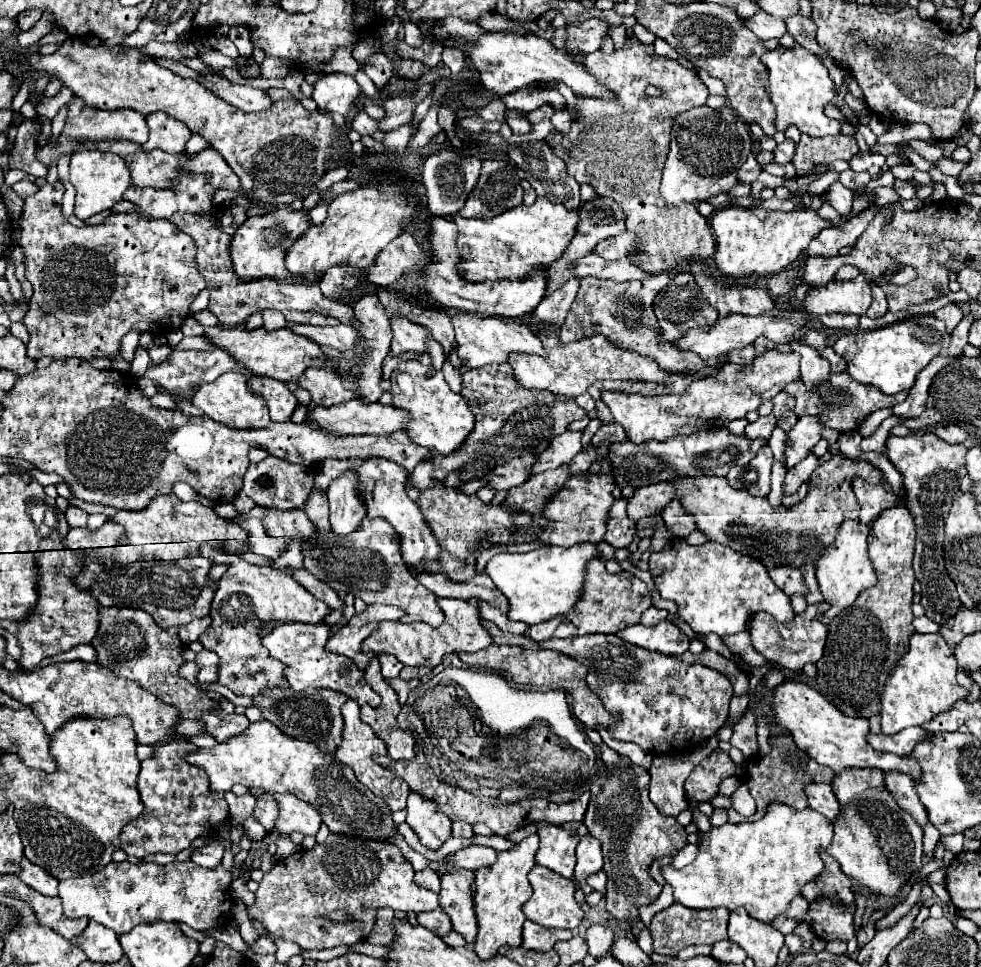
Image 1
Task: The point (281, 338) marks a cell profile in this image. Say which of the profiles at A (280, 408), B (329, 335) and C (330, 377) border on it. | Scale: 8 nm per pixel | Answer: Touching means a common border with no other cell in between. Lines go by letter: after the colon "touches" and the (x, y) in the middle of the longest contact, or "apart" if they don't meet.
A: touches (270, 377)
B: touches (302, 335)
C: touches (311, 368)

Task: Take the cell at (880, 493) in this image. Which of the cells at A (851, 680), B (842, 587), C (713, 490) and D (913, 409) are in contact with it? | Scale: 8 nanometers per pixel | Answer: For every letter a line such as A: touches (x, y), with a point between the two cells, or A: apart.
A: touches (884, 509)
B: touches (862, 522)
C: touches (854, 492)
D: apart

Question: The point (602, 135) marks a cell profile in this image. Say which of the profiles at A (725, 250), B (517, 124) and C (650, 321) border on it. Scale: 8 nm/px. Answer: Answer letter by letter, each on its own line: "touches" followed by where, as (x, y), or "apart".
A: touches (713, 238)
B: apart
C: touches (663, 271)

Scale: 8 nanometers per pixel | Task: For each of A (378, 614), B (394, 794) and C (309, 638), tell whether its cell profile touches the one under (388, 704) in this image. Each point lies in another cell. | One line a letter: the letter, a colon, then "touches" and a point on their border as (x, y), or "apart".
A: touches (368, 662)
B: touches (372, 730)
C: touches (373, 690)

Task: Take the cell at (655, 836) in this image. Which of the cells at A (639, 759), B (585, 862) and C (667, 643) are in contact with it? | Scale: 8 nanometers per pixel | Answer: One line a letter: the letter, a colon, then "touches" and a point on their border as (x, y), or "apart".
A: touches (625, 757)
B: touches (601, 848)
C: apart

